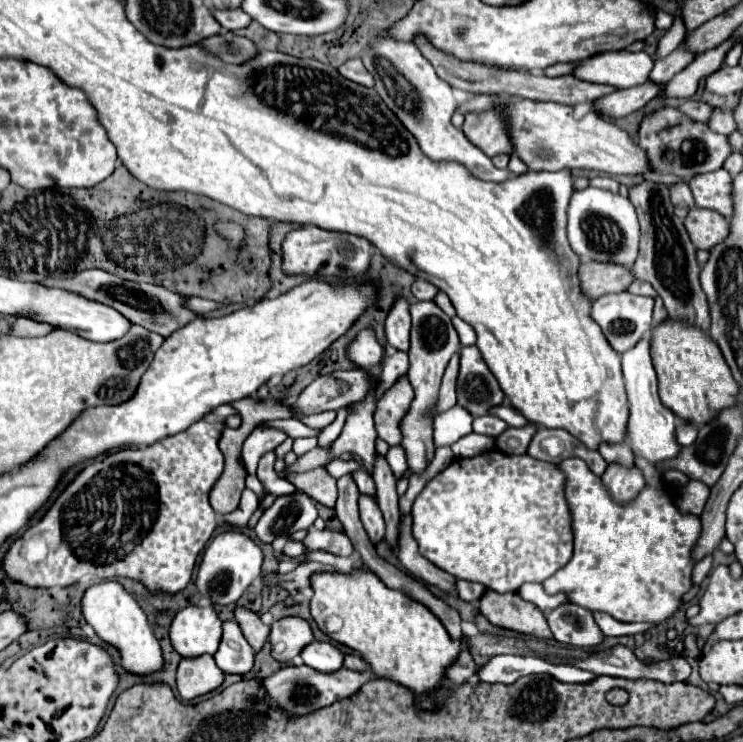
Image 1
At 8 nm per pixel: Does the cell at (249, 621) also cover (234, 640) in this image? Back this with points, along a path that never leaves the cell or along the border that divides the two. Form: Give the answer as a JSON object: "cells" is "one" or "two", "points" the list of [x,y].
{"cells":"two","points":[[234,618],[241,627],[245,640],[249,642],[251,648],[256,653]]}

